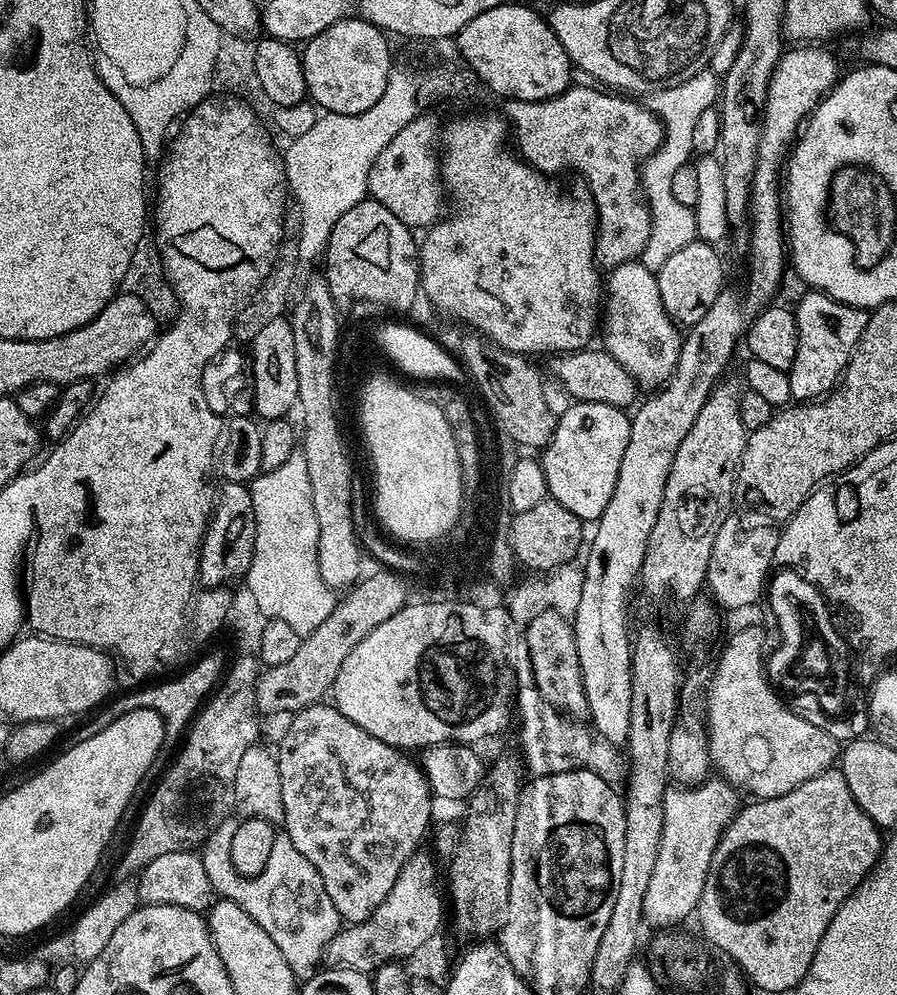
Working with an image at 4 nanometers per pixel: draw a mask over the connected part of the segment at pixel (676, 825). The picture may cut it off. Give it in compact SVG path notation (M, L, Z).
M709 778L699 786L669 786L666 790L662 842L644 902L644 918L649 925L657 924L660 930L668 930L671 924L680 924L695 913L720 835L742 807L740 796L723 778Z

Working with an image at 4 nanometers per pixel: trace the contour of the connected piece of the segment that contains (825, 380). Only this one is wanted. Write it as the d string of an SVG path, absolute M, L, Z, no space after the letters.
M805 291L805 296L794 304L796 325L798 326L798 354L788 367L790 394L796 402L816 402L828 395L840 382L852 351L866 330L869 313L863 308L838 302L825 292Z

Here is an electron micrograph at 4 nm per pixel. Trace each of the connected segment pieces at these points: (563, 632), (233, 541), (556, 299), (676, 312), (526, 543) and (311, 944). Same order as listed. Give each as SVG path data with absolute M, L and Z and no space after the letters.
M552 609L542 610L523 629L524 644L528 647L528 660L532 663L531 683L541 694L565 714L576 718L589 715L586 690L582 682L582 666L578 662L578 646L574 638L571 619Z
M221 483L218 499L212 509L212 518L204 531L204 541L200 543L199 583L204 588L219 588L231 585L231 580L247 577L254 554L256 523L254 522L254 502L248 484Z
M488 112L485 116L462 116L443 125L438 137L438 144L442 151L438 156L440 165L440 179L444 185L447 199L456 207L453 216L445 215L436 221L431 228L423 233L419 241L420 250L420 286L423 299L428 299L438 311L452 320L461 320L469 324L473 333L479 334L486 340L492 341L500 348L521 354L532 352L548 352L547 354L563 354L578 352L581 348L589 347L593 343L592 335L598 332L598 317L602 312L602 269L596 259L596 203L591 196L571 196L563 192L556 184L548 184L549 177L525 164L511 151L504 149L504 139L507 141L510 129L503 115Z
M691 240L686 246L682 246L682 250L676 251L667 262L662 262L660 268L655 269L658 294L662 294L662 306L666 306L666 314L670 314L670 318L676 321L677 325L691 326L698 322L698 318L706 318L706 310L714 306L714 298L718 298L718 294L726 286L724 260L716 253L716 247L715 243L707 240Z
M547 498L530 510L522 510L513 515L509 538L513 554L521 565L524 563L526 567L533 568L532 572L536 574L549 574L562 567L564 563L570 563L582 551L582 545L586 540L584 528L585 521L570 514L570 510L566 510L566 506L562 506L558 501Z
M231 819L222 821L204 840L202 851L199 853L202 866L206 866L213 893L225 900L238 902L238 906L242 906L242 910L246 910L246 914L250 914L250 918L254 918L254 922L258 922L258 926L262 926L262 930L270 934L274 946L282 950L282 958L286 958L290 970L297 978L311 976L323 961L330 938L334 938L334 934L342 927L338 910L334 910L334 902L330 902L326 886L322 886L322 877L319 876L318 870L314 870L314 866L310 866L310 862L306 862L306 858L302 858L302 853L294 847L294 842L290 842L287 832L283 830L277 831L274 850L270 850L270 858L266 861L264 869L257 876L240 876L230 862L230 838L233 827Z

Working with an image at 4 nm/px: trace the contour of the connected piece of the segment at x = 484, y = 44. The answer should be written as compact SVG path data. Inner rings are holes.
M505 2L478 14L455 37L460 56L481 85L508 100L549 100L573 83L572 59L554 34L547 19L524 4Z

